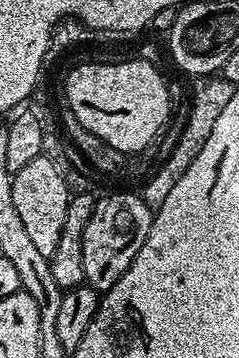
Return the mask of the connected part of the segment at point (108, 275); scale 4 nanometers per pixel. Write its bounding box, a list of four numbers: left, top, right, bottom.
[81,193,152,292]

